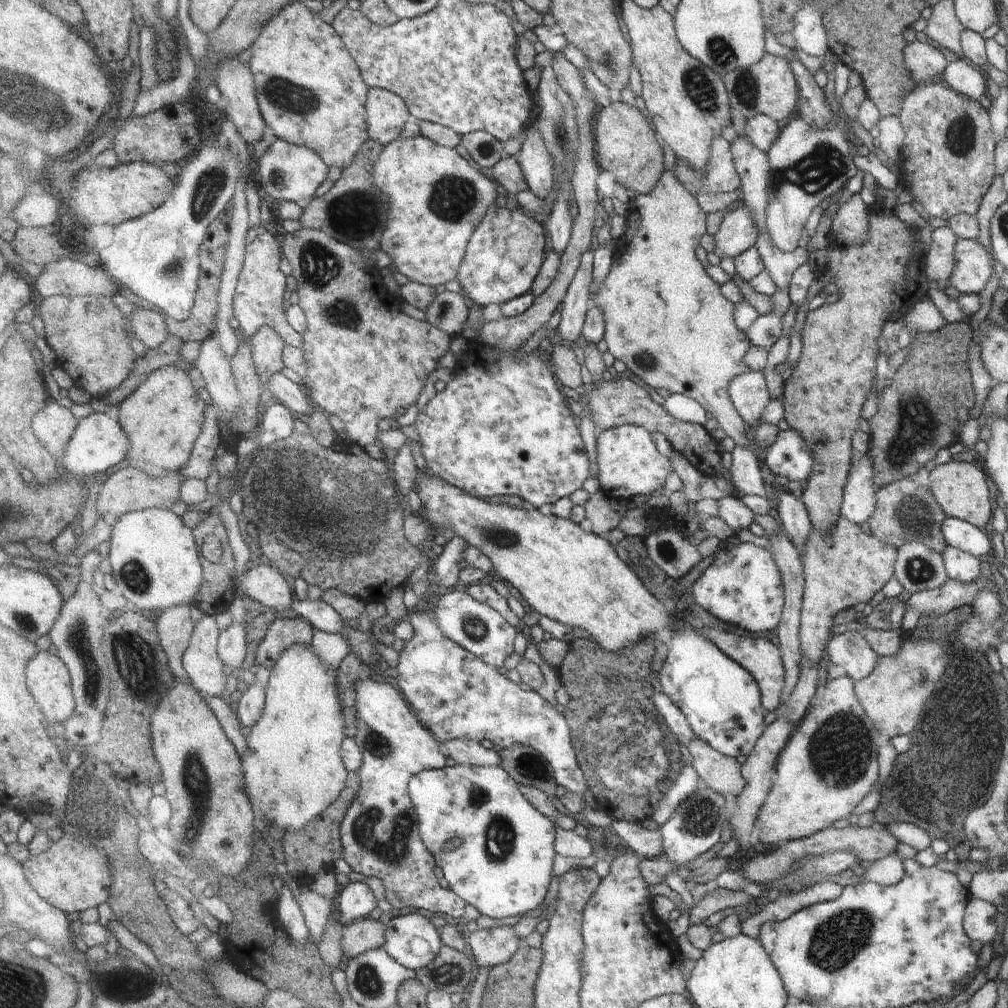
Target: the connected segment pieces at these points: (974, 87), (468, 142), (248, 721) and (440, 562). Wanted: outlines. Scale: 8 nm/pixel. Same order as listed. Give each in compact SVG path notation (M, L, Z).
M959 59L956 62L948 62L941 83L962 96L978 101L987 94L986 77L984 71L973 66L966 59Z
M476 131L463 135L461 144L470 152L472 160L488 172L501 160L510 157L504 142L490 131Z
M258 664L254 666L253 671L256 671L256 683L244 692L237 711L247 731L254 728L264 716L267 705L267 690L273 673L269 668Z
M460 535L446 544L444 553L434 559L437 565L437 576L440 578L437 586L452 588L458 582L463 569L462 562L467 560L466 551L470 546L472 545Z

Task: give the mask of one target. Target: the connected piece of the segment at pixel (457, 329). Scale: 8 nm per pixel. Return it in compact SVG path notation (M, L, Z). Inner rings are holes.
M455 292L439 293L436 302L426 311L428 320L453 336L462 335L470 318L469 298Z

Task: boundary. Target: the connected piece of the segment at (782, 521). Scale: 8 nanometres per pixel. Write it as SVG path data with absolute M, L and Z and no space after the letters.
M789 491L779 493L776 518L788 538L795 544L798 552L803 549L811 531L811 520L801 499Z

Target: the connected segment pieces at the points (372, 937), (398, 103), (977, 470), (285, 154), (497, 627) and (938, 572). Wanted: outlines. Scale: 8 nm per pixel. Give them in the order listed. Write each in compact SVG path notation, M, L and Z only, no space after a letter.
M367 918L344 925L342 949L350 958L370 949L385 947L386 943L387 926L382 921Z
M371 88L367 107L371 138L385 145L402 137L406 126L415 121L406 99L391 90Z
M953 459L929 472L929 491L934 495L938 506L946 517L954 517L970 522L980 530L985 530L991 523L994 508L990 488L984 476L985 470L979 462L954 461Z
M278 139L260 158L261 188L269 199L300 202L304 198L316 196L320 186L328 180L331 166L315 151L307 146L300 146L284 139Z
M455 590L444 595L439 602L437 619L441 624L441 629L446 632L451 639L458 642L460 646L466 647L470 652L477 654L480 658L485 659L487 663L490 663L490 666L498 668L506 666L506 660L508 660L514 652L517 652L515 642L517 641L520 631L523 630L512 626L494 607L486 603L478 602L468 590L465 592Z
M916 541L897 548L894 577L912 594L940 588L949 579L942 555Z

